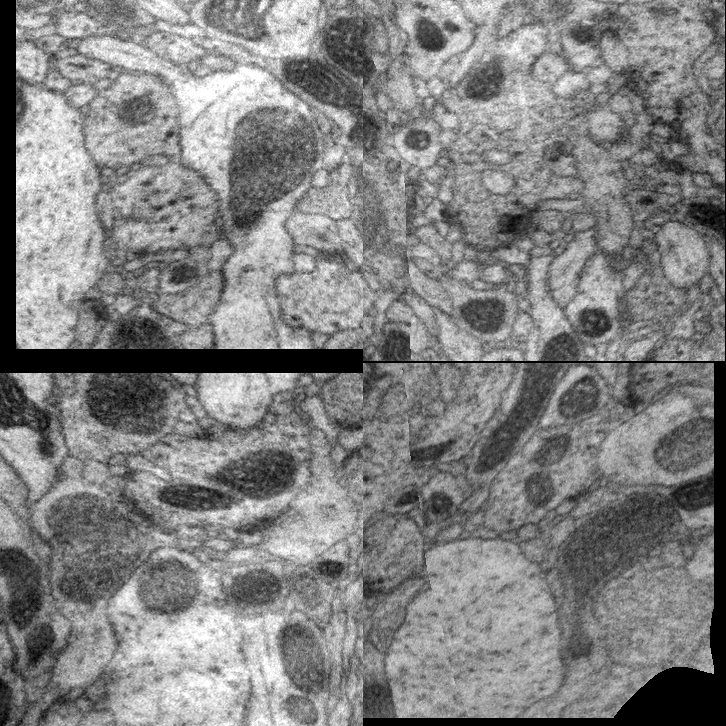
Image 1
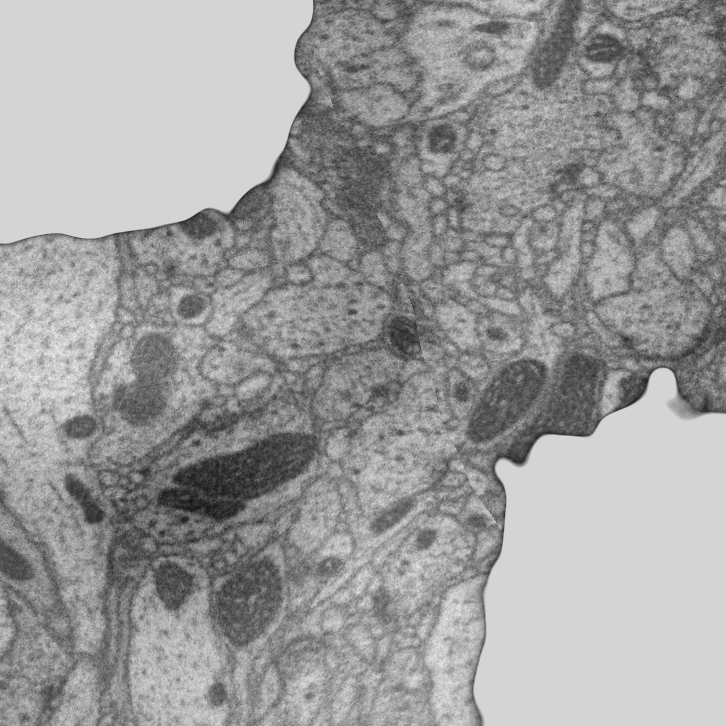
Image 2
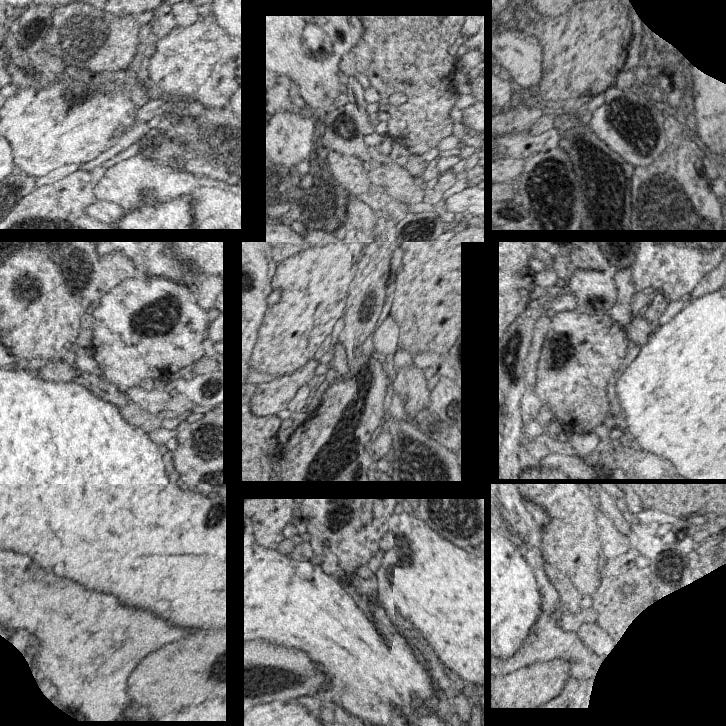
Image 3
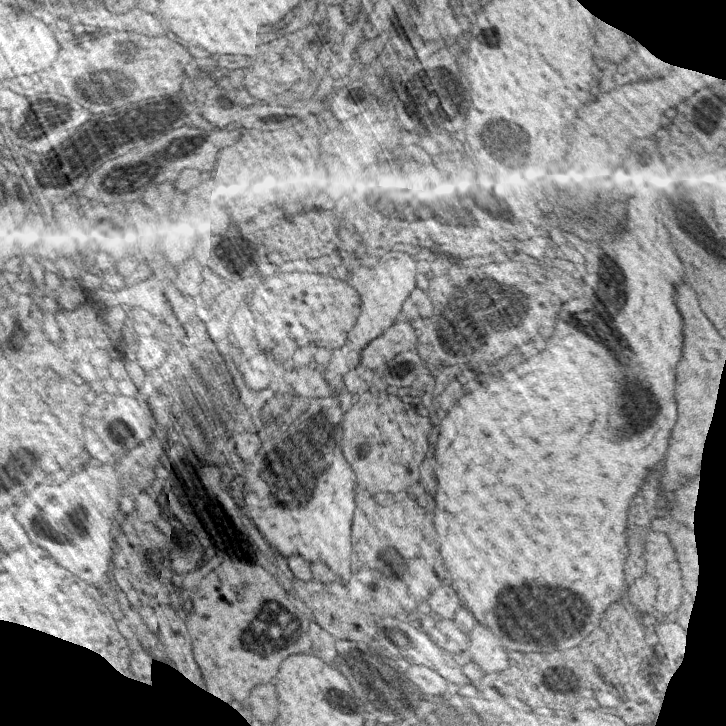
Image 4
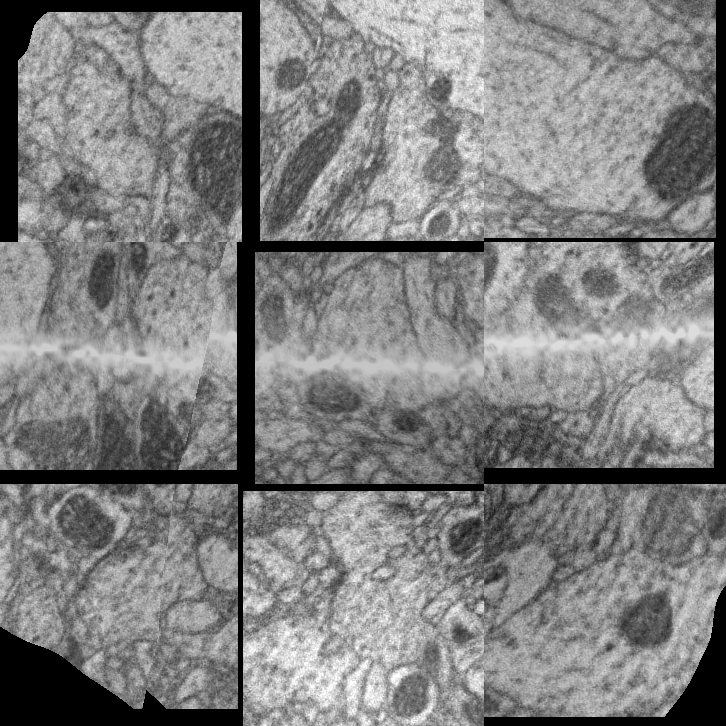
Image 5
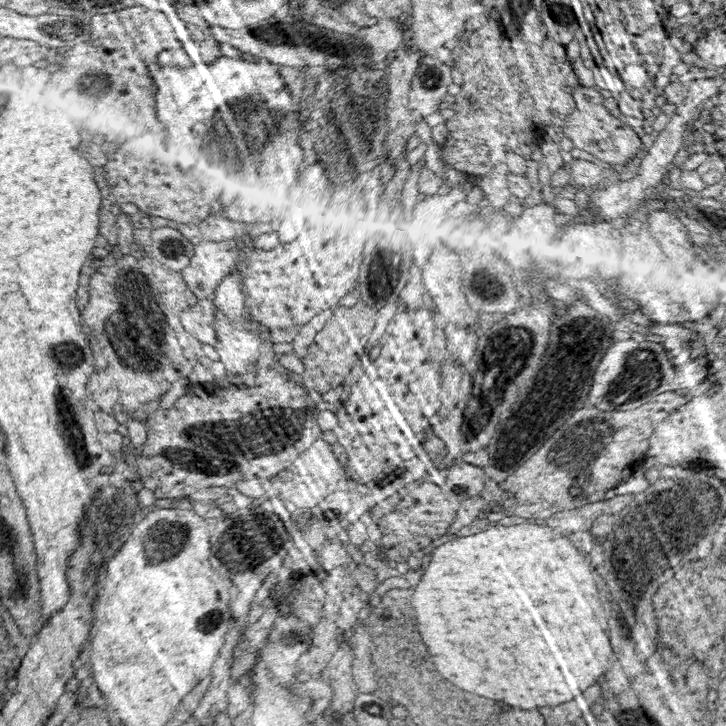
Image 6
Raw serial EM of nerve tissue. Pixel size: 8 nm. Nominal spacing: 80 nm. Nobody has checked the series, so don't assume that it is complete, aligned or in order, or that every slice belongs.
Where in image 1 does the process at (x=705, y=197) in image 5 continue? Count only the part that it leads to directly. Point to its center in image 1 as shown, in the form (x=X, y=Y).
(x=26, y=59)

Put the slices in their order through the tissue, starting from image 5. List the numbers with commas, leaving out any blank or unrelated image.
5, 3, 2, 6, 4, 1

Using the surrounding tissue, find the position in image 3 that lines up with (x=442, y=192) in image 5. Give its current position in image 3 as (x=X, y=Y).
(x=208, y=415)

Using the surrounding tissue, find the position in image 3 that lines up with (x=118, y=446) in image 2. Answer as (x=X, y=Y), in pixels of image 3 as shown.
(x=271, y=523)

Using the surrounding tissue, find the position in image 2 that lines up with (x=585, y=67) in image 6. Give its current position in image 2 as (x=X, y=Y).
(x=629, y=98)

